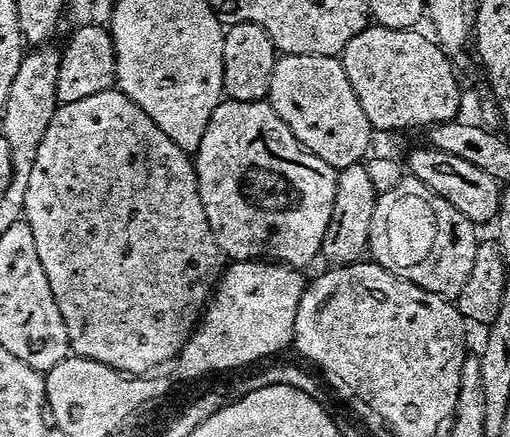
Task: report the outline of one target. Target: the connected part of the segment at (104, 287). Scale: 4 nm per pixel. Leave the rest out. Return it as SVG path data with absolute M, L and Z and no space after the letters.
M112 89L102 91L101 93L93 93L93 97L81 97L81 101L69 101L68 103L59 103L53 113L53 117L49 121L49 129L45 129L45 137L41 137L41 145L37 148L37 159L33 161L33 169L29 172L29 189L25 189L25 205L23 206L23 219L29 225L29 229L33 229L33 241L37 245L37 257L41 257L41 269L45 269L45 277L49 277L49 289L53 289L53 301L57 301L57 309L61 309L61 317L65 321L65 329L69 333L69 341L71 342L71 351L80 355L83 359L92 359L93 361L101 361L101 365L109 365L113 369L122 371L128 377L147 377L158 369L162 363L167 363L176 358L178 353L185 344L191 332L195 330L224 270L225 256L223 250L217 245L217 241L213 237L213 229L209 229L209 221L205 217L205 209L201 205L201 193L199 192L199 182L197 181L197 173L192 156L187 153L181 154L179 146L172 141L165 133L161 133L161 129L149 117L149 113L145 113L145 109L141 109L132 99L125 97L122 91Z

